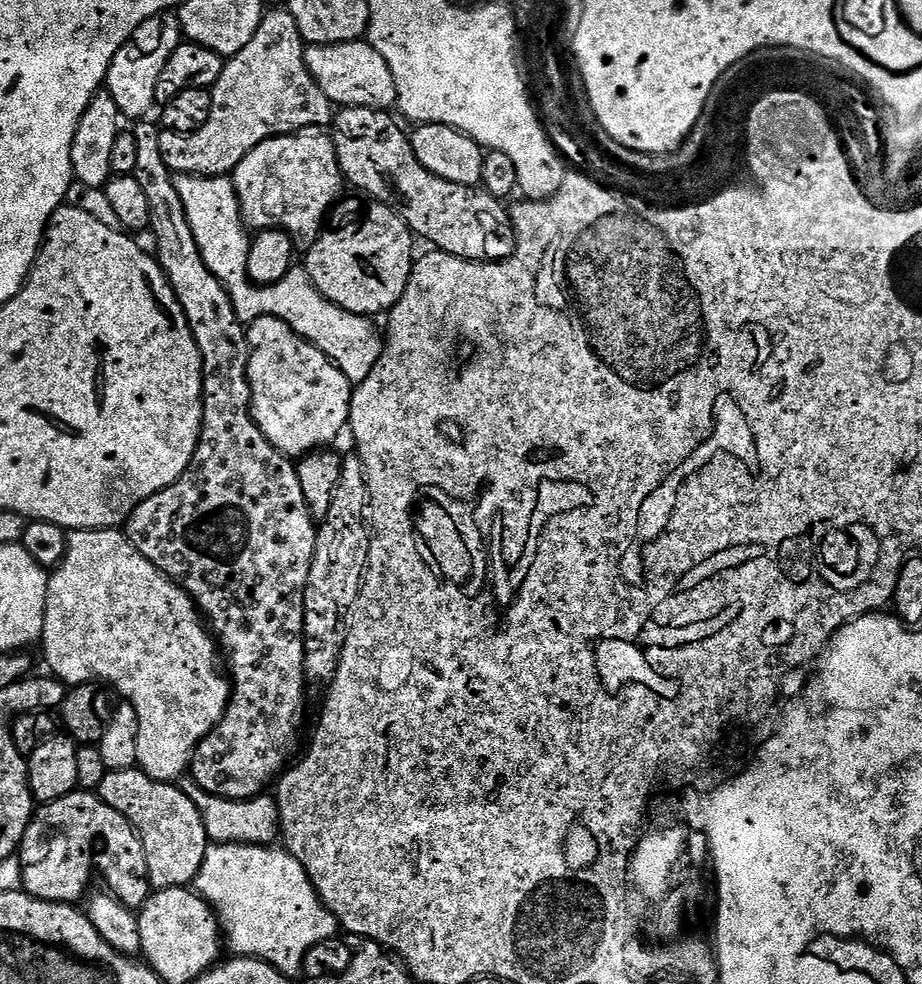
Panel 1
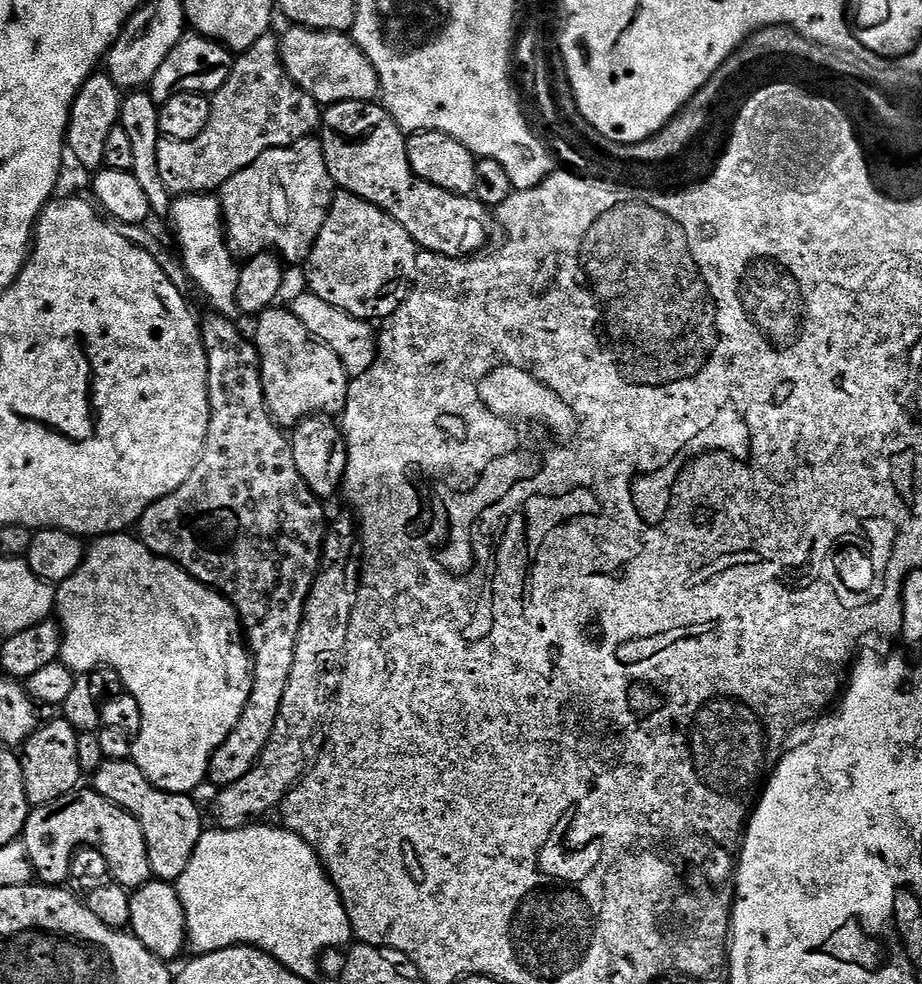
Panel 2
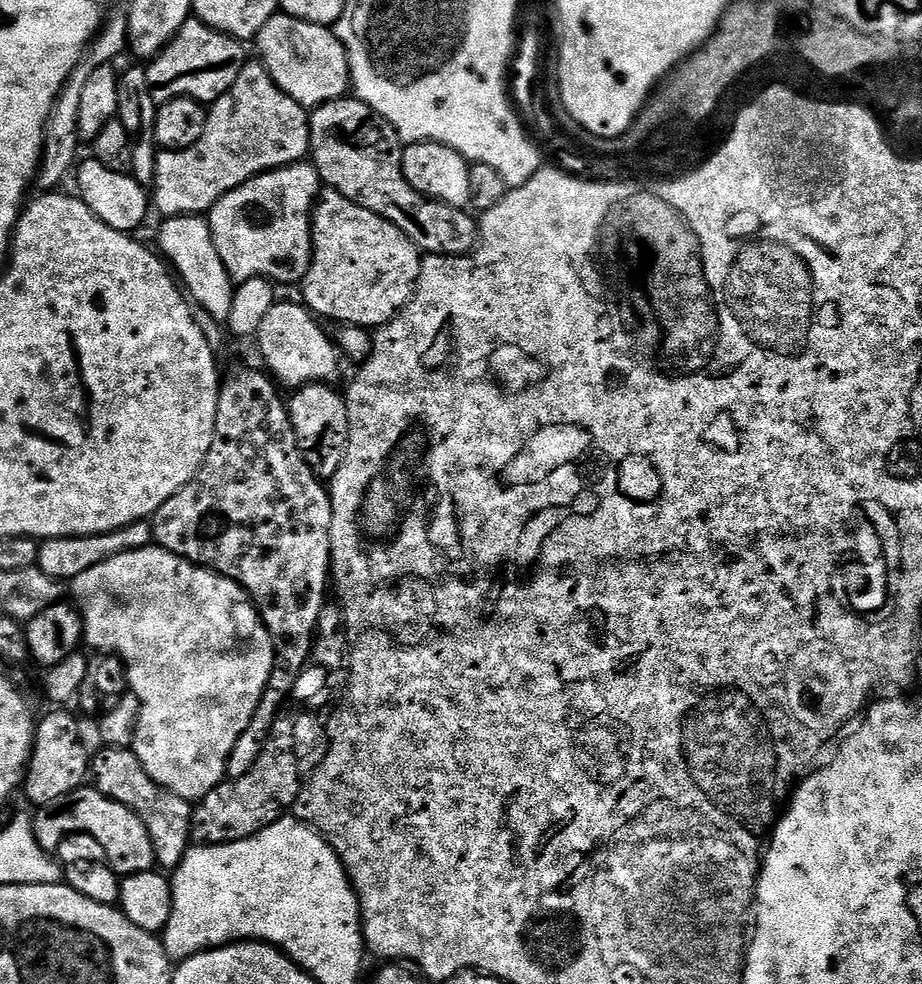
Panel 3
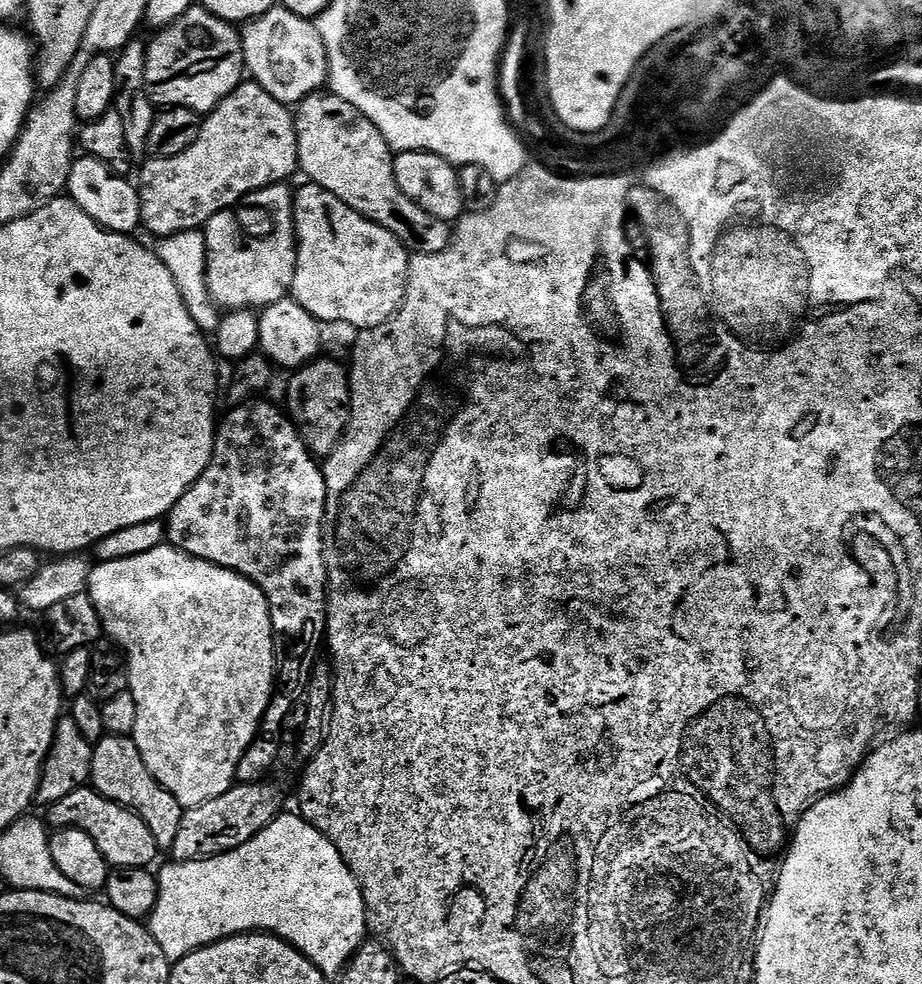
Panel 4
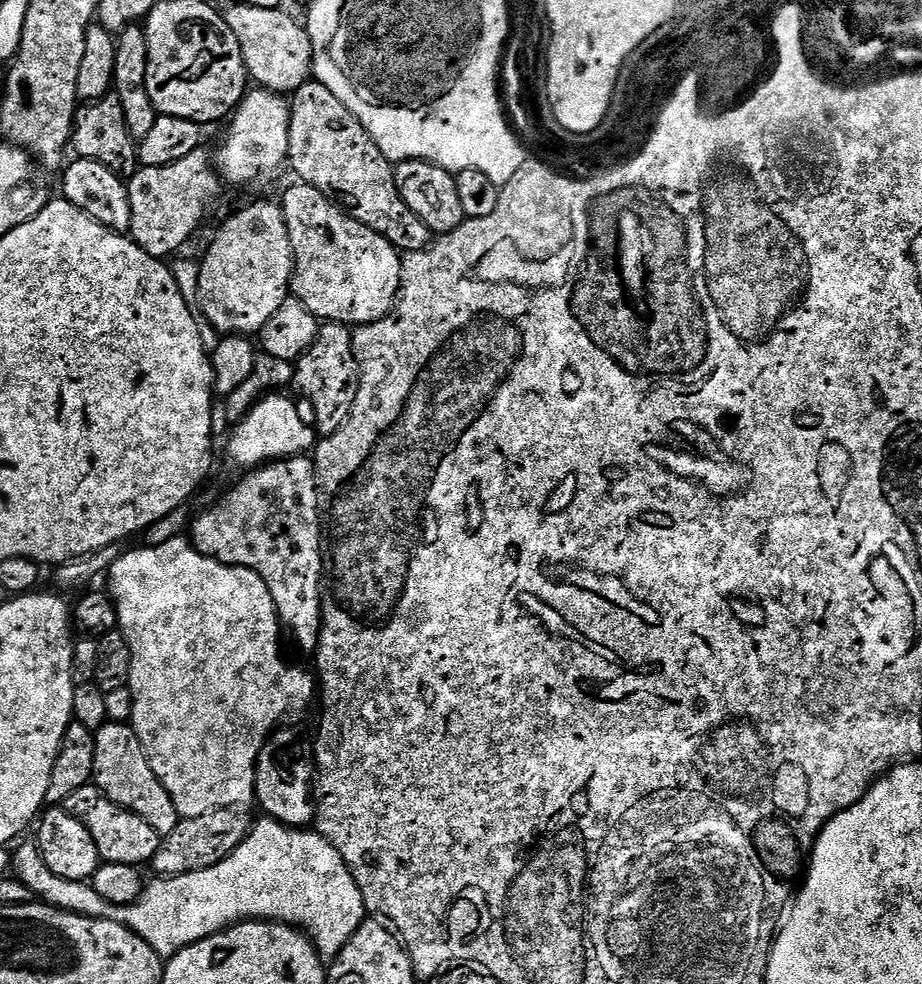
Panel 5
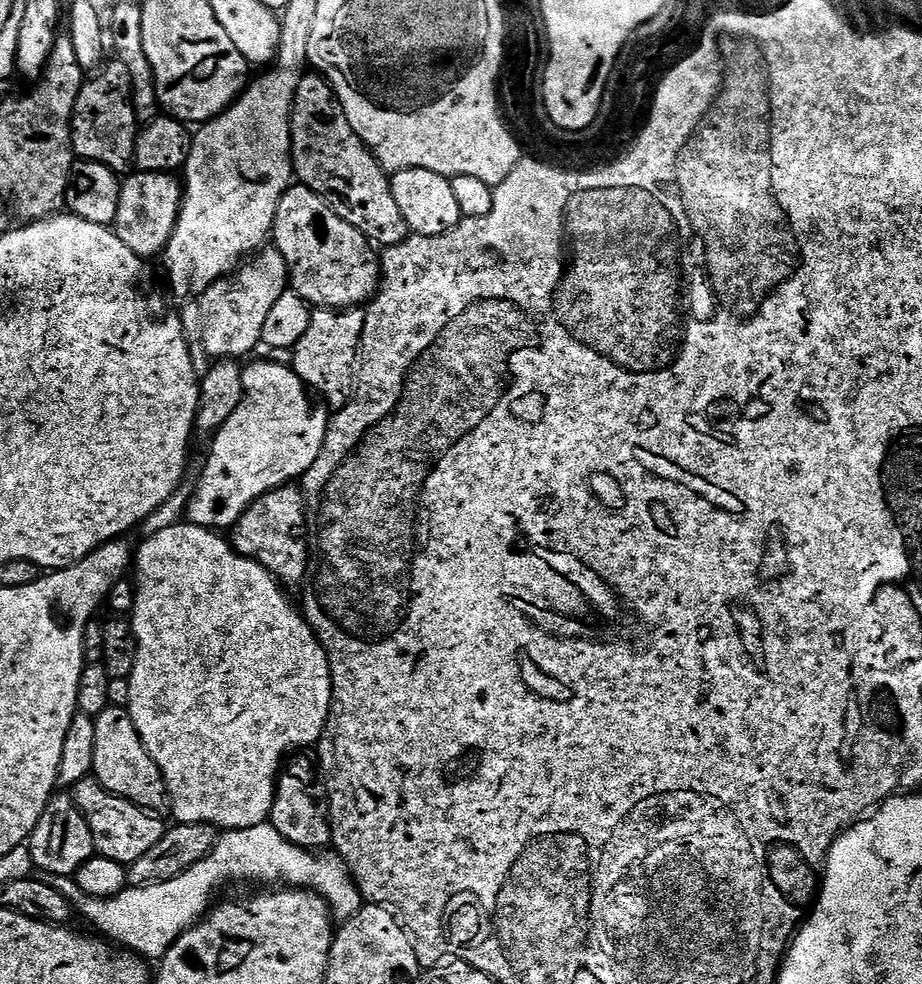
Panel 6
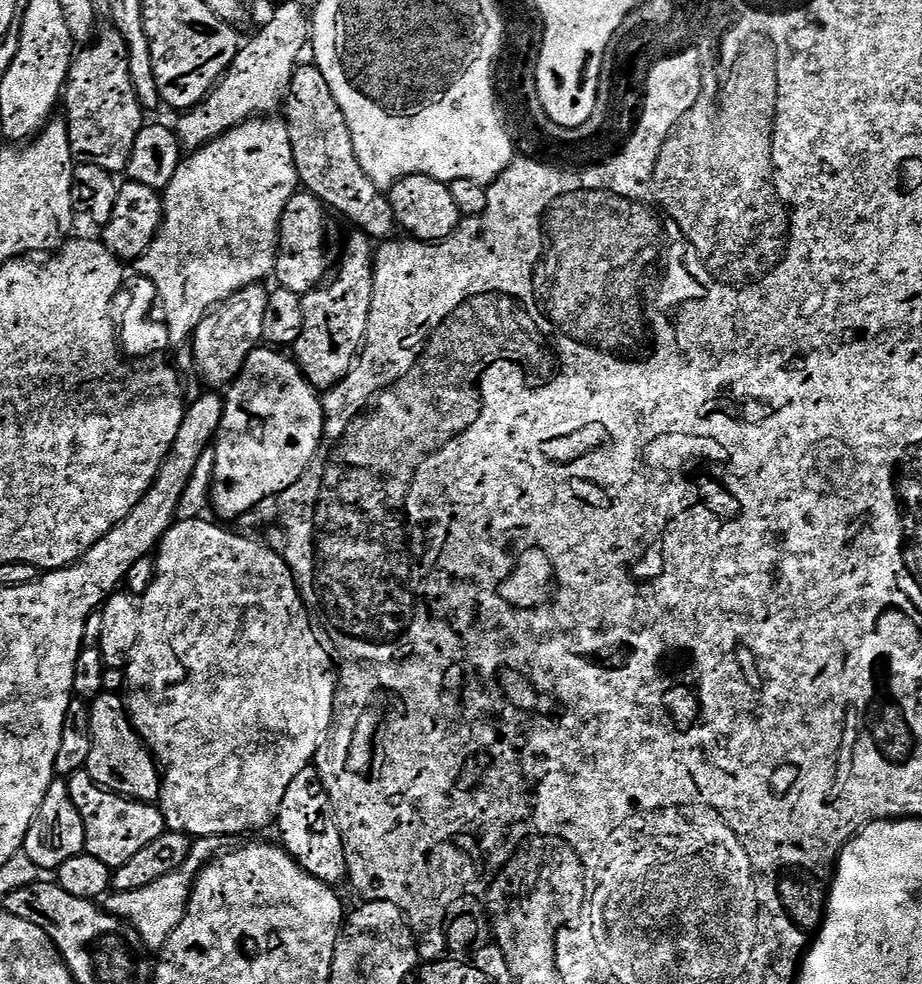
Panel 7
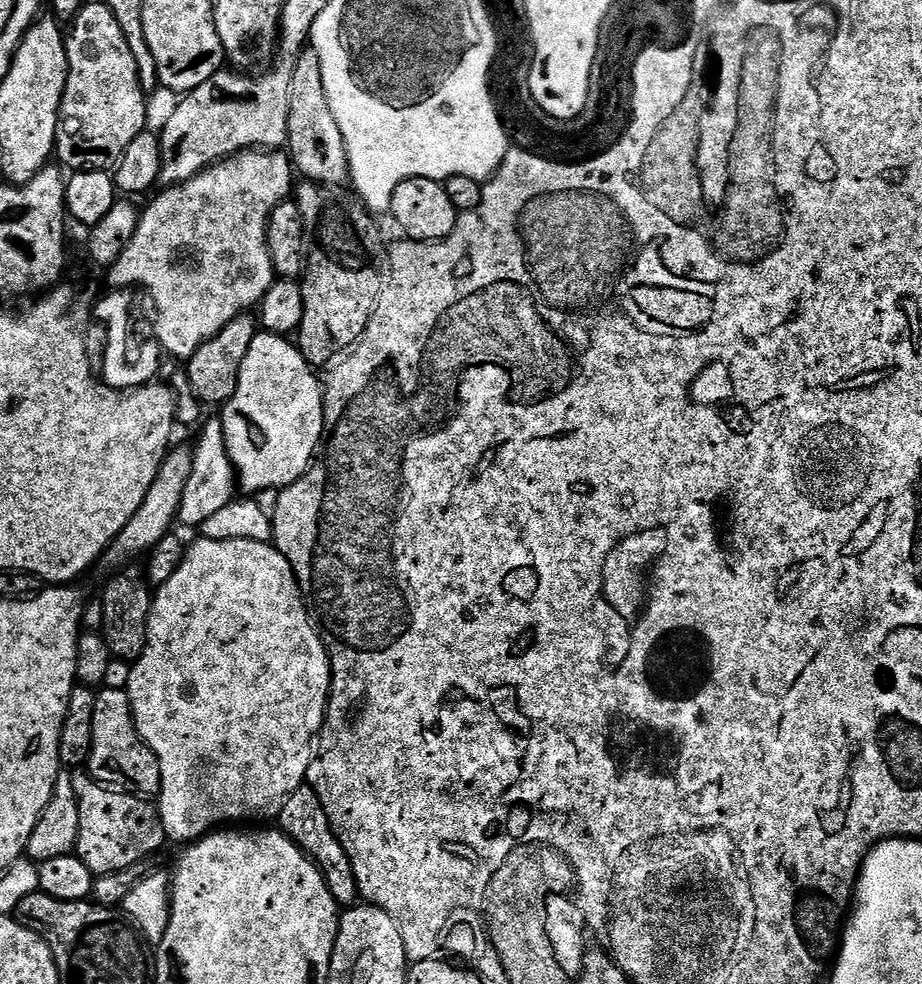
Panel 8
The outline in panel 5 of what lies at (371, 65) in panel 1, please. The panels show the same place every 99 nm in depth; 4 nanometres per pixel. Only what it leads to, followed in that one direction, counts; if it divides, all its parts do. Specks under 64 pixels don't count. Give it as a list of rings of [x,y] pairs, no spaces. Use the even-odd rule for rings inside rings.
[[[247,2],[232,5],[223,17],[242,46],[249,79],[257,87],[277,94],[291,94],[307,83],[311,73],[312,43],[301,23],[299,25],[283,9],[254,7]]]

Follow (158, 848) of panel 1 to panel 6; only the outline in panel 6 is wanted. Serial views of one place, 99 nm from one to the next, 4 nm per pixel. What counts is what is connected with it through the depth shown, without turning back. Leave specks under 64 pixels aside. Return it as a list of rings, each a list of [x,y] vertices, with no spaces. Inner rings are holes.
[[[109,706],[103,713],[95,717],[94,730],[94,779],[107,792],[134,802],[147,812],[164,814],[169,811],[168,787],[138,730],[132,721],[132,715],[124,706]]]

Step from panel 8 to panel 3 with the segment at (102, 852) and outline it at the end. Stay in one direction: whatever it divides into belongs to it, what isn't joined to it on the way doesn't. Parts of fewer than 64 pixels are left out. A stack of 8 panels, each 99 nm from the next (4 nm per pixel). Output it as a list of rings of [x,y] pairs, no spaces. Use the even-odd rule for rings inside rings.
[[[76,788],[54,802],[37,807],[35,812],[36,816],[31,817],[31,822],[42,850],[59,853],[60,843],[72,834],[68,832],[85,832],[96,839],[97,846],[104,851],[103,859],[108,867],[113,868],[121,878],[150,872],[157,867],[154,842],[150,842],[150,830],[146,830],[146,822],[142,822],[134,810],[122,806],[122,802],[106,798],[96,788]]]

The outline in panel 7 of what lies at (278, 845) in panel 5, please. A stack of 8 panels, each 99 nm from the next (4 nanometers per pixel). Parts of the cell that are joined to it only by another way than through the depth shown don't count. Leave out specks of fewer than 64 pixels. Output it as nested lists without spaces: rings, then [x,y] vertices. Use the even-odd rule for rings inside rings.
[[[222,836],[199,837],[192,845],[191,854],[179,871],[166,878],[156,879],[150,886],[142,887],[141,890],[133,892],[116,892],[113,895],[110,911],[113,916],[132,925],[140,937],[144,939],[145,945],[163,946],[168,936],[179,926],[188,908],[188,902],[192,895],[192,887],[196,877],[204,867],[205,863],[219,855],[228,844],[227,839]]]

